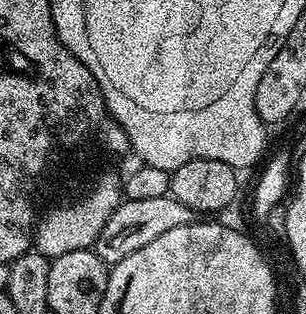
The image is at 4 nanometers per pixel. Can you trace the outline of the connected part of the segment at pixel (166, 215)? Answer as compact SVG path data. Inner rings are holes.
M170 194L161 198L148 198L148 200L123 200L109 214L109 222L101 226L101 234L97 234L93 251L97 258L101 258L104 264L113 266L129 254L136 250L141 250L141 246L149 246L149 242L161 238L161 234L166 234L169 230L177 230L177 226L196 223L197 213L185 206L185 202L177 202L177 198Z

